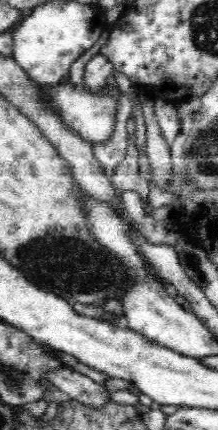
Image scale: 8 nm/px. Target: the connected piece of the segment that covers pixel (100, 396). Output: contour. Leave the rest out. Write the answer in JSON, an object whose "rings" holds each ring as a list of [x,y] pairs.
{"rings":[[[64,364],[57,369],[46,370],[44,377],[59,390],[66,392],[70,399],[82,401],[86,405],[98,407],[111,400],[104,384],[97,383]]]}

